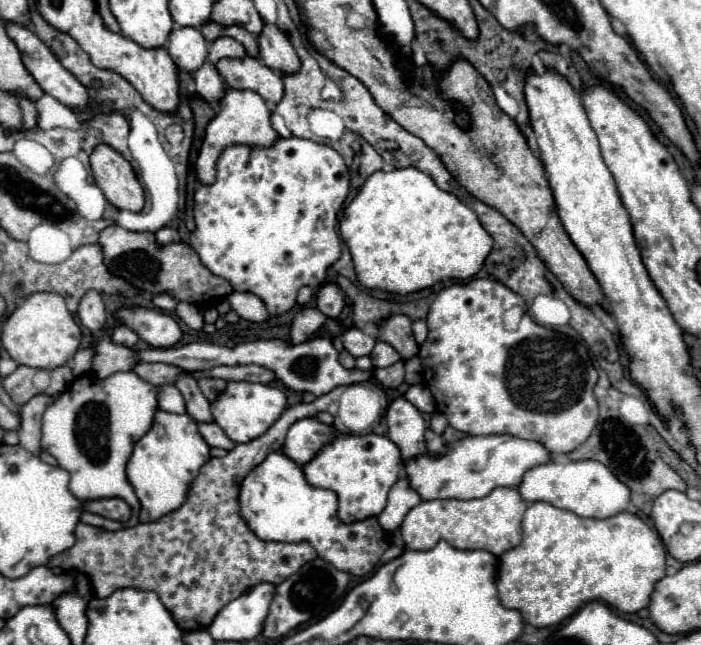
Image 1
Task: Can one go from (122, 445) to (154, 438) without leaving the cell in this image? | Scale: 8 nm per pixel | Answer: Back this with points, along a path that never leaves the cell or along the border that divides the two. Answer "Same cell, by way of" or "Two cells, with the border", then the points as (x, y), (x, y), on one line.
Two cells, with the border (140, 522), (140, 501), (133, 489), (133, 485), (128, 480), (126, 466), (129, 457), (132, 455), (135, 443), (151, 429), (155, 413), (158, 410)

